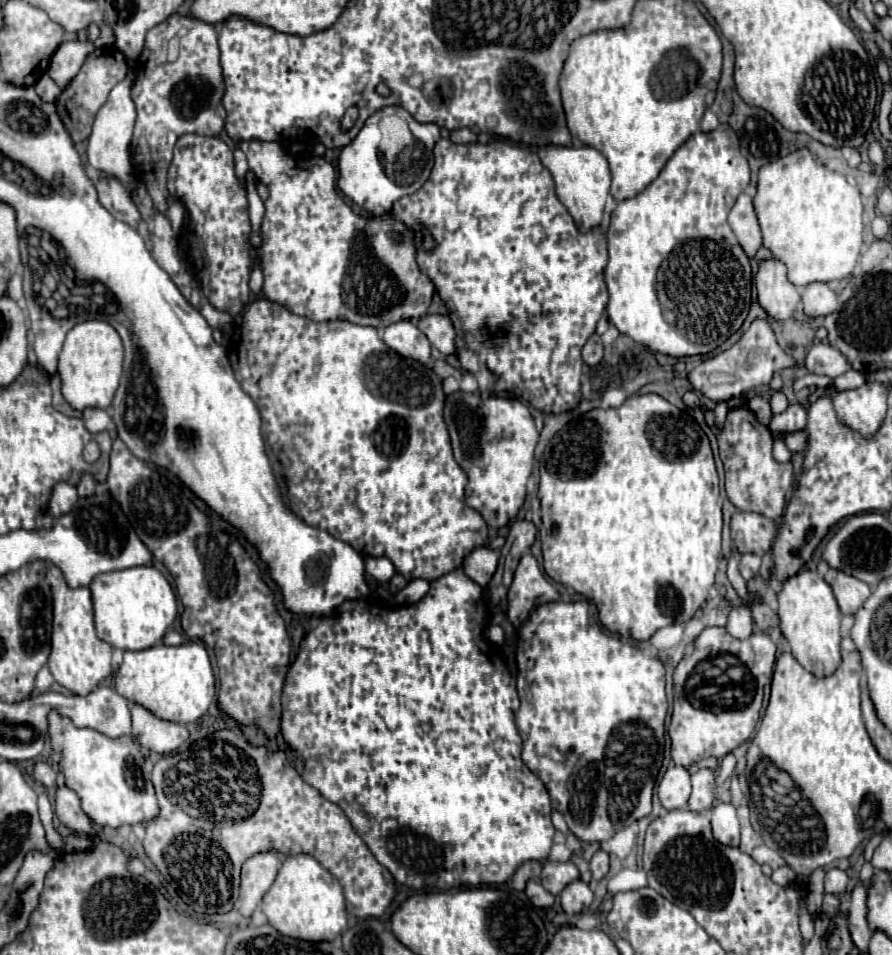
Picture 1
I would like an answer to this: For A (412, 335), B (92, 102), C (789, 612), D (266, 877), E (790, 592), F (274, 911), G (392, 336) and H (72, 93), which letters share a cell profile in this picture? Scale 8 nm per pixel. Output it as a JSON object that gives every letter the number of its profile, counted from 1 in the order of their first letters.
{"A":1,"B":2,"C":3,"D":4,"E":3,"F":5,"G":1,"H":2}

